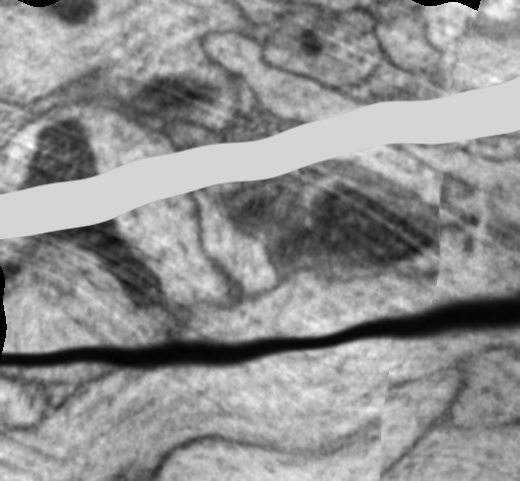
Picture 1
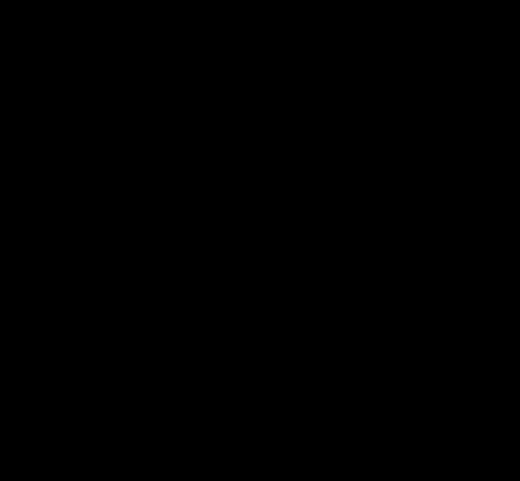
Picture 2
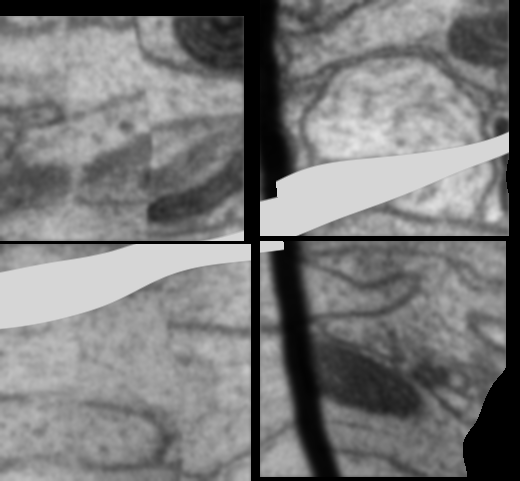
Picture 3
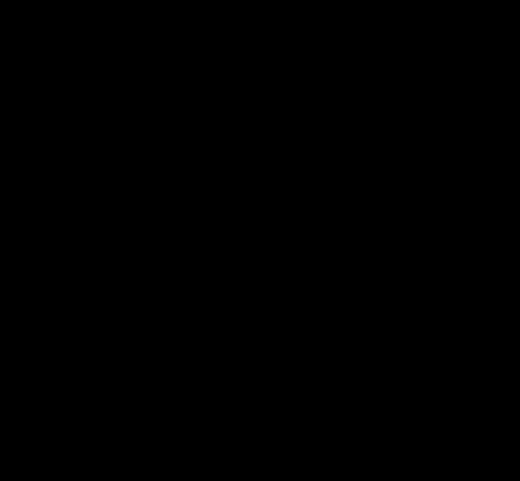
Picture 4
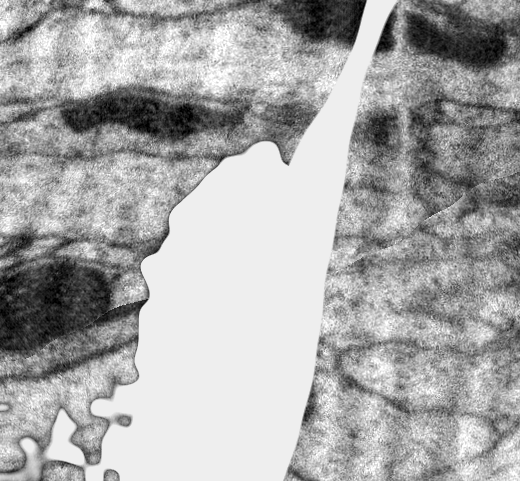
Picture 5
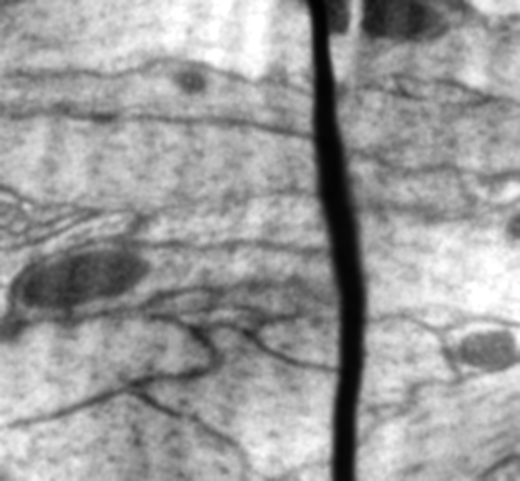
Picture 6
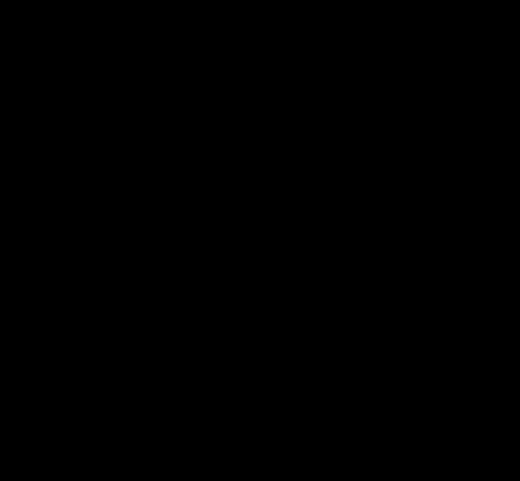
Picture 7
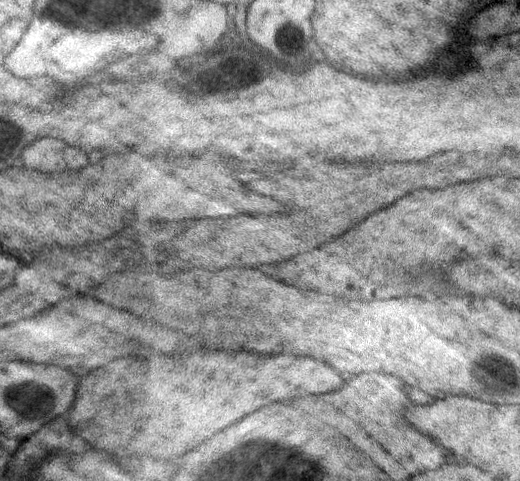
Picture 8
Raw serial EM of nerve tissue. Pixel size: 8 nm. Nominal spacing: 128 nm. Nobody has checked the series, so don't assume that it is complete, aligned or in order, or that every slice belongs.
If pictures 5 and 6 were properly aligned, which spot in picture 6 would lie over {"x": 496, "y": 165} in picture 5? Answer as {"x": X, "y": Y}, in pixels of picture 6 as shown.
{"x": 455, "y": 142}

